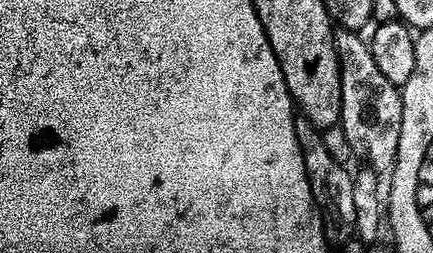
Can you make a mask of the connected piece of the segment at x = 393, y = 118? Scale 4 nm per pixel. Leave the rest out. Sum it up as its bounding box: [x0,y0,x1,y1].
[334,28,402,174]

